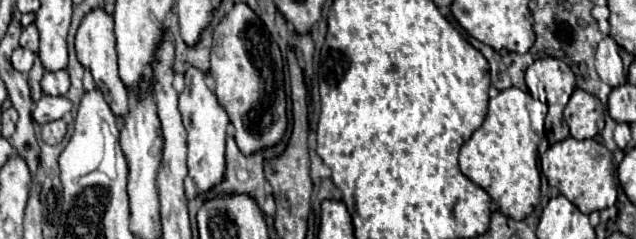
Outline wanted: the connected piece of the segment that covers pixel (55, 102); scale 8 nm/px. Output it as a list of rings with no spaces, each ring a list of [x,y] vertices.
[[[43,95],[33,109],[33,121],[39,125],[45,125],[49,121],[61,119],[65,113],[71,111],[71,101],[67,97],[51,97],[51,95]]]

